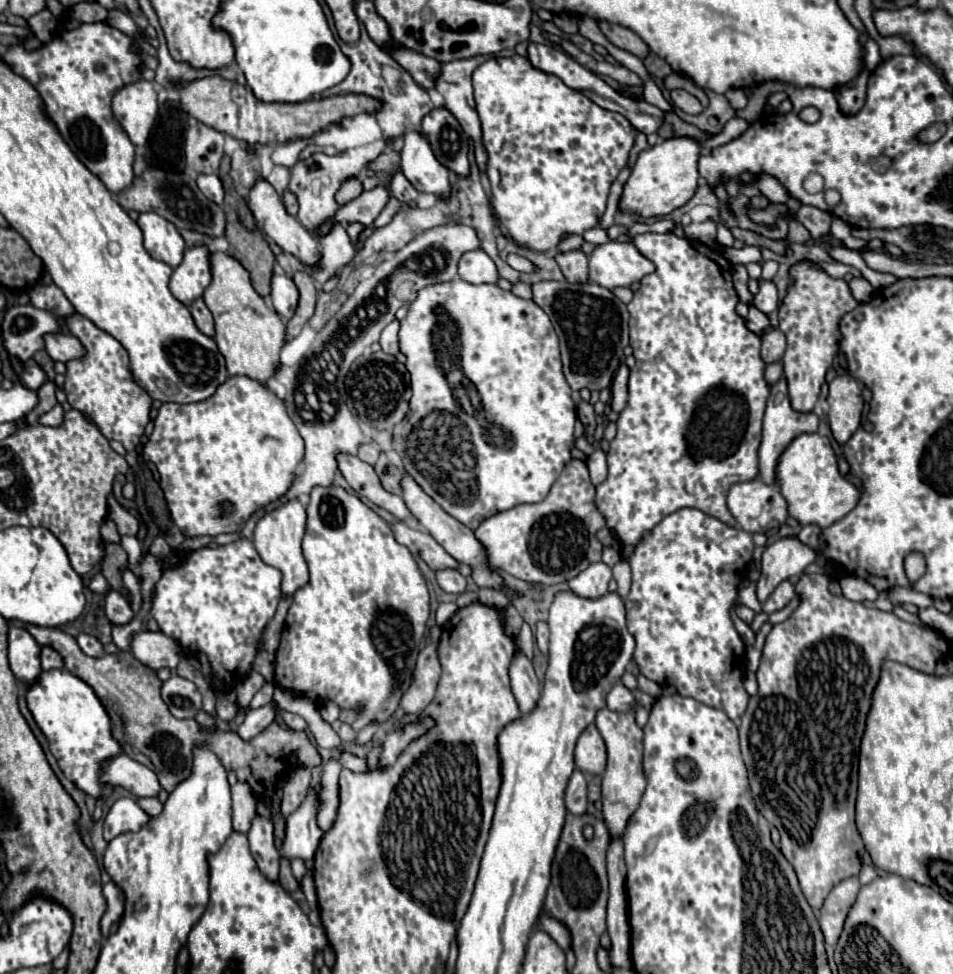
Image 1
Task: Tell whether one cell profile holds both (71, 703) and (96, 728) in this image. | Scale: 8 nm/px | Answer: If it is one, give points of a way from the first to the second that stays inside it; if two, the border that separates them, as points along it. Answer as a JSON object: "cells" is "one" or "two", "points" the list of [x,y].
{"cells":"one","points":[[81,719]]}

